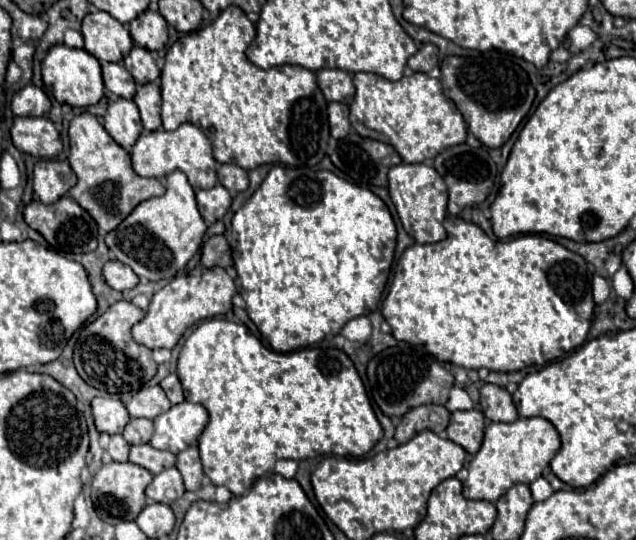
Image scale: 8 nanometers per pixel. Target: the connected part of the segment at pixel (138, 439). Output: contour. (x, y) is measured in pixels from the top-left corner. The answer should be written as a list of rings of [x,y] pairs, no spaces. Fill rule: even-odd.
[[[147,418],[131,420],[123,430],[123,438],[129,444],[147,444],[151,436],[153,436],[153,420],[147,420]]]

